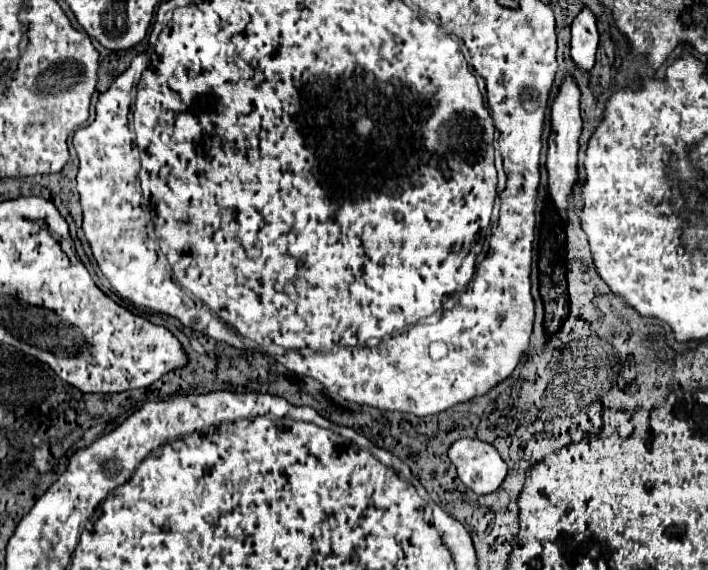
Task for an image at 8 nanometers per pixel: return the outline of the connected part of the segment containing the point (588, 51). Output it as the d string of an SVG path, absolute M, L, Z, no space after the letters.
M581 8L581 12L573 20L571 32L571 58L575 66L581 70L591 70L595 64L595 52L599 44L595 14L589 8Z

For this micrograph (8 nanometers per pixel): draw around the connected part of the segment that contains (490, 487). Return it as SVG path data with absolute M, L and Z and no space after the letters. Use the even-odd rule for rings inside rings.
M457 440L449 448L449 458L457 468L461 482L475 494L489 494L497 490L507 476L507 464L499 452L481 440Z

